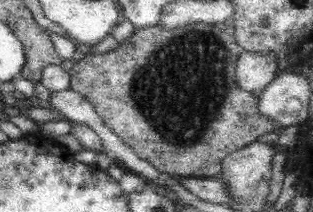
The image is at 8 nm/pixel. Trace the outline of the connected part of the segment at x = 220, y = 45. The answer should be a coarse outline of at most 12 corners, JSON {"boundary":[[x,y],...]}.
{"boundary":[[213,25],[135,27],[70,88],[161,174],[278,129]]}

